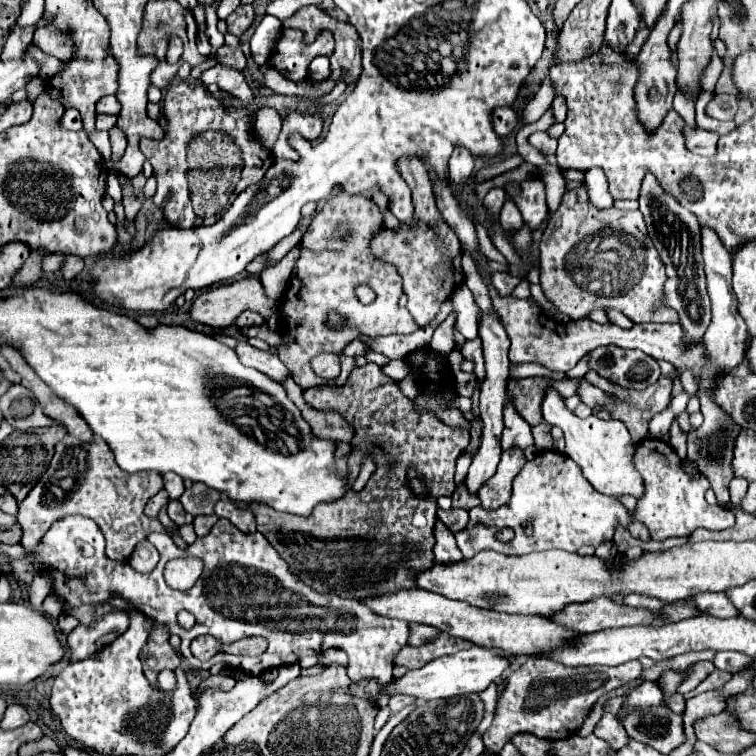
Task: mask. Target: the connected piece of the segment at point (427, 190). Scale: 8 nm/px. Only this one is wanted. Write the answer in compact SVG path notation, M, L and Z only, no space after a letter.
M400 157L398 161L400 175L412 189L412 199L414 199L414 227L402 225L398 233L392 233L388 229L382 229L374 239L372 239L372 251L376 257L394 263L398 273L404 279L404 293L408 295L408 311L412 313L414 321L422 327L428 321L434 319L438 313L440 305L462 285L464 275L462 275L462 249L456 233L442 223L440 213L436 209L436 199L434 199L434 189L432 181L428 177L428 171L424 163L418 157Z

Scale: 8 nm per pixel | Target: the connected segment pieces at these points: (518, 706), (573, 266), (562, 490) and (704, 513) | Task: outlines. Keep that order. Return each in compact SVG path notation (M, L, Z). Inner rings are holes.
M528 657L516 671L506 675L504 691L498 699L494 721L484 733L484 745L486 749L498 753L518 733L532 733L548 741L572 737L588 717L598 697L614 691L620 685L632 683L634 679L638 679L640 673L640 661L628 661L618 667L590 665L580 669L568 669L566 665L560 665L552 659Z
M582 185L576 191L566 191L552 217L552 225L550 239L540 243L540 285L548 301L552 301L558 311L566 313L570 319L582 319L592 309L616 309L634 323L678 323L678 313L674 309L662 307L652 313L652 305L662 297L666 273L664 263L648 237L640 211L620 211L616 207L598 209L590 203L588 191Z
M538 451L514 477L510 501L504 507L470 517L468 525L456 533L456 543L464 559L470 559L484 549L504 555L524 555L546 549L578 551L582 545L596 547L604 541L612 541L614 529L618 525L628 525L630 519L632 515L628 515L618 499L604 497L592 489L574 461L556 451ZM502 527L514 529L514 539L510 543L496 539L496 531Z
M644 439L634 455L634 465L642 473L646 493L638 501L636 519L650 529L654 541L664 541L668 537L688 537L694 529L704 527L712 531L722 531L734 525L736 517L730 509L720 505L708 505L704 499L706 489L710 489L708 479L702 475L690 477L680 469L680 457L676 451L660 439Z

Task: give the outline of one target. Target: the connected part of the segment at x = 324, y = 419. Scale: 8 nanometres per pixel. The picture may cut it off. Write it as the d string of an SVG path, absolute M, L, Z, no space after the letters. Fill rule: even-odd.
M286 379L282 385L288 397L292 399L292 403L296 403L296 407L302 411L302 417L310 423L314 435L322 439L332 439L332 441L344 441L344 443L352 441L352 427L348 425L348 421L340 417L340 413L310 407L302 397L300 385L296 385L292 379Z

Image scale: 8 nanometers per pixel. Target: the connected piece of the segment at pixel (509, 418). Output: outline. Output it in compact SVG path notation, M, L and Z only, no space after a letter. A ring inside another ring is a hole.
M510 399L506 401L503 420L506 423L506 427L504 427L501 437L502 450L506 450L508 447L520 447L524 450L526 447L534 445L530 425L516 413L516 409L514 409Z

